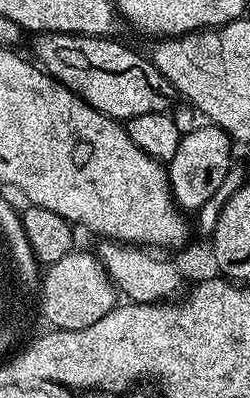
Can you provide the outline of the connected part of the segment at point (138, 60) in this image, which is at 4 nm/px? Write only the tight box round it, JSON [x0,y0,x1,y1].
[32,34,175,120]

